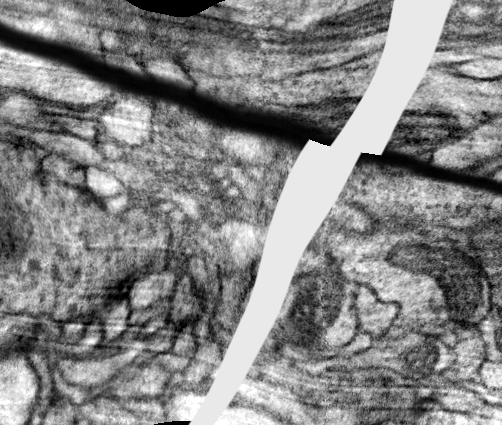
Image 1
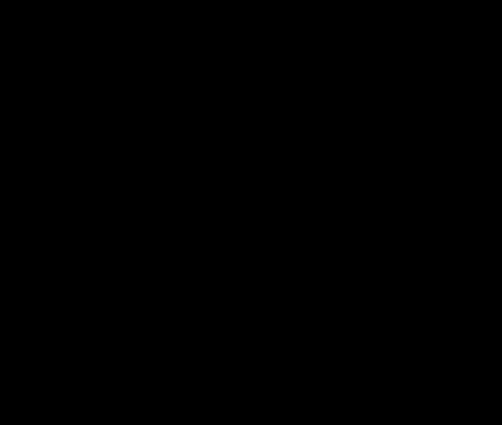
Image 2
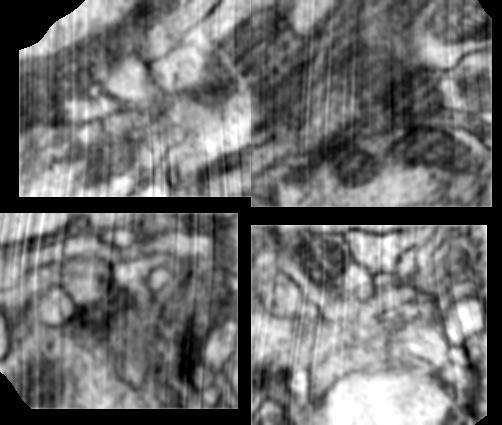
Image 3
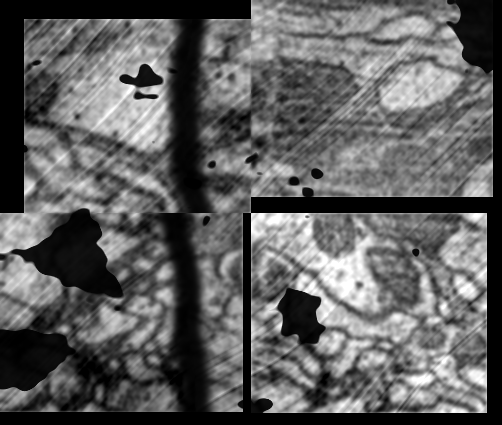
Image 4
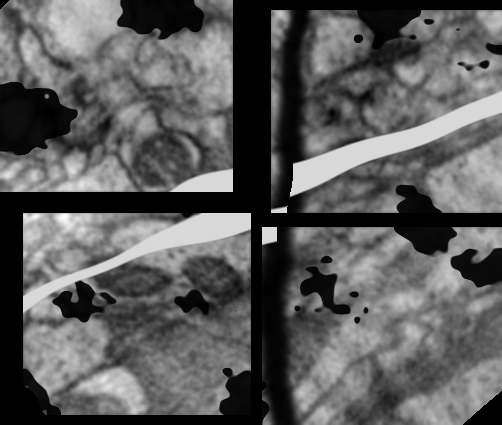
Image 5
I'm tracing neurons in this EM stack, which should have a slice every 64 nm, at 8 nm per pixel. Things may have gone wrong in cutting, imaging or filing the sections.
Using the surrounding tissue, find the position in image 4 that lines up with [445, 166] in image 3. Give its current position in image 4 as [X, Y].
[393, 300]

